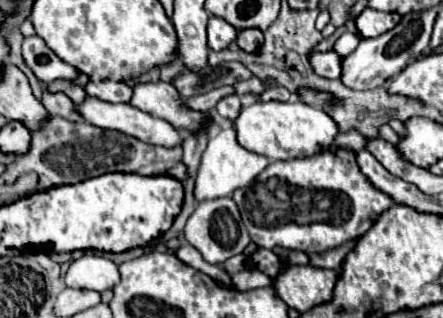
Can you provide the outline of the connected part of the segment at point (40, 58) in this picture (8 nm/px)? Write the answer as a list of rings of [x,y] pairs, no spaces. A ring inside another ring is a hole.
[[[30,36],[24,38],[22,42],[22,56],[24,62],[28,64],[28,68],[36,74],[36,78],[42,84],[50,84],[54,80],[74,80],[80,72],[74,70],[74,66],[62,62],[54,50],[50,50],[46,46],[46,42],[42,42],[42,38],[38,36]]]

